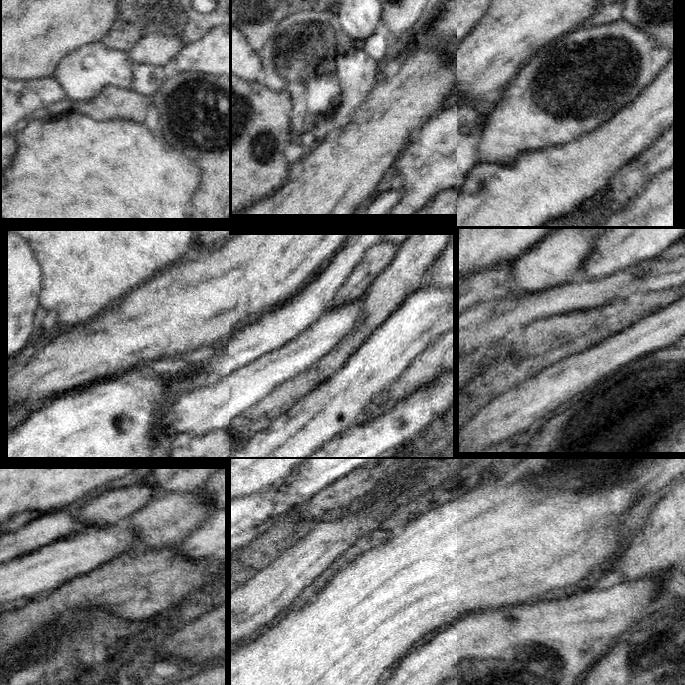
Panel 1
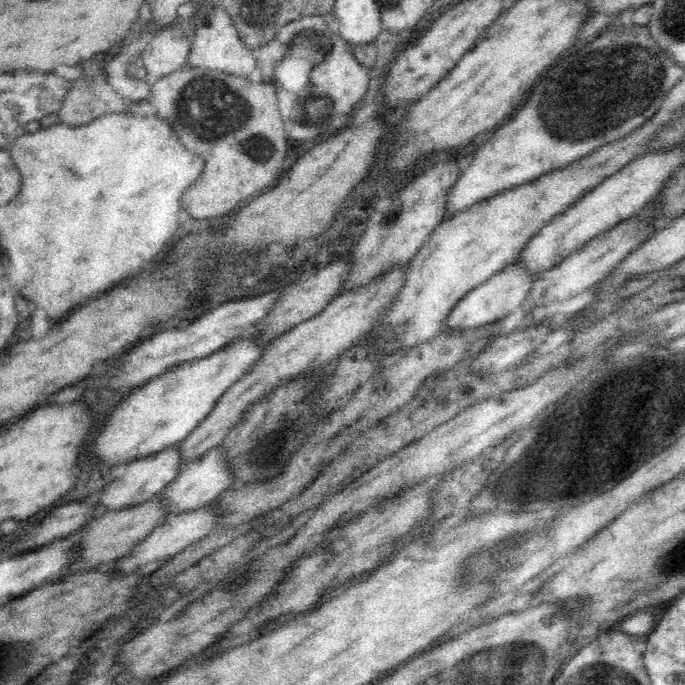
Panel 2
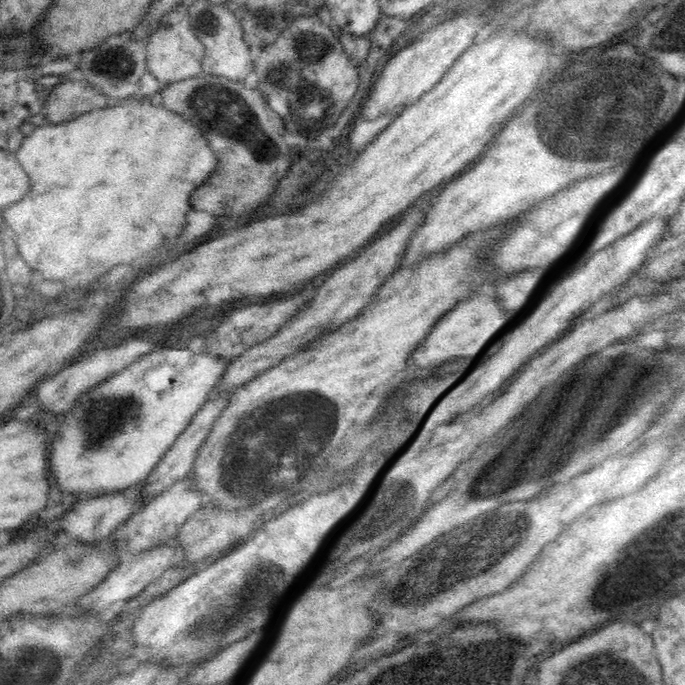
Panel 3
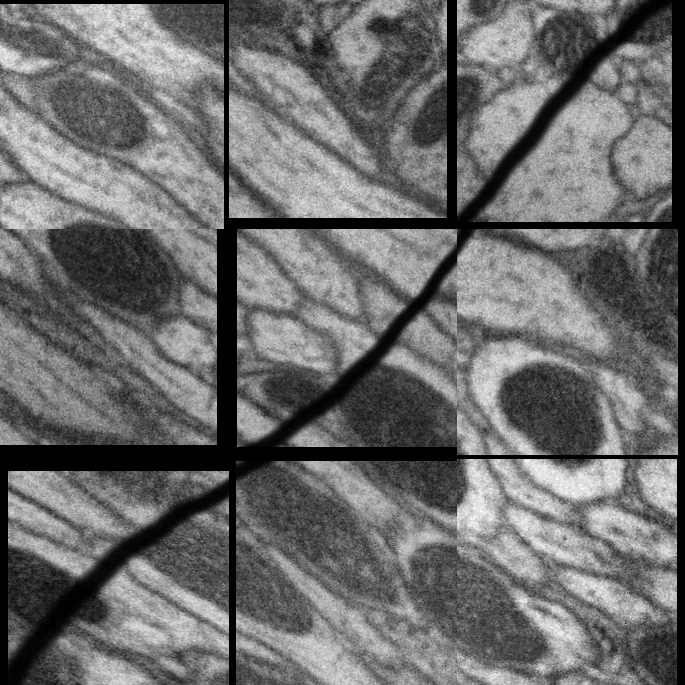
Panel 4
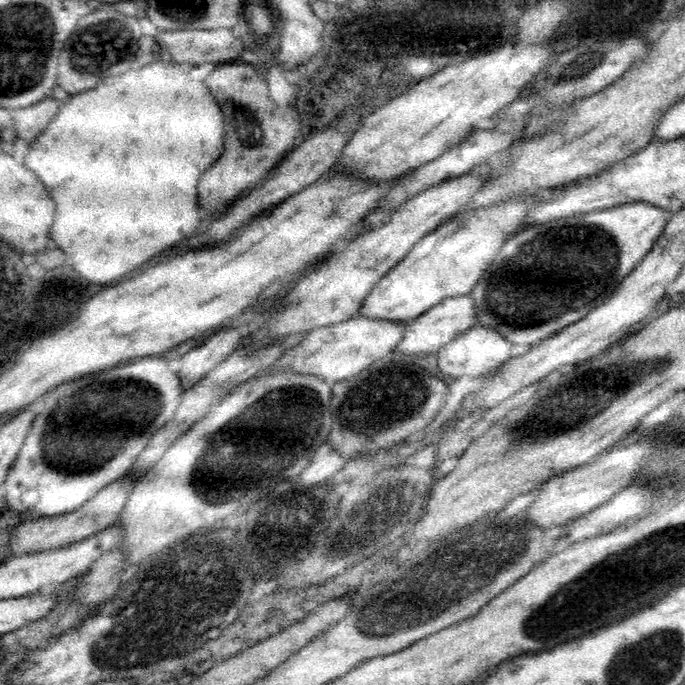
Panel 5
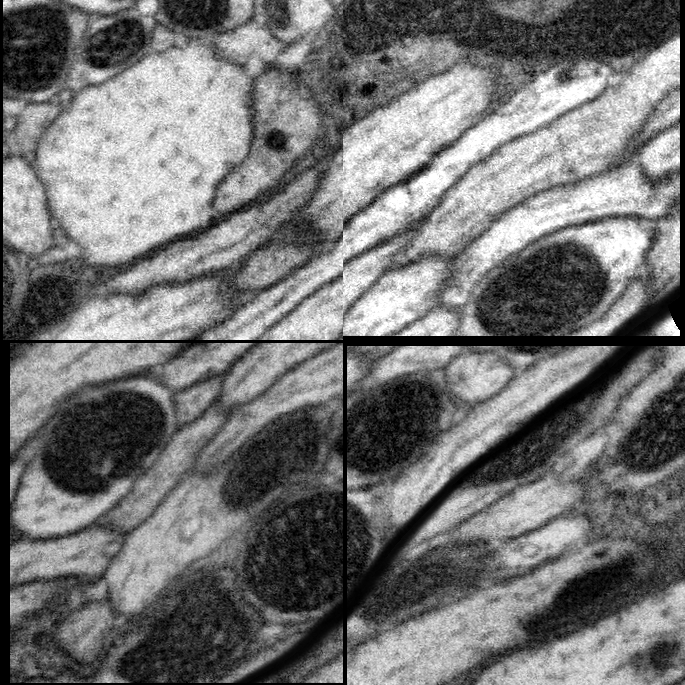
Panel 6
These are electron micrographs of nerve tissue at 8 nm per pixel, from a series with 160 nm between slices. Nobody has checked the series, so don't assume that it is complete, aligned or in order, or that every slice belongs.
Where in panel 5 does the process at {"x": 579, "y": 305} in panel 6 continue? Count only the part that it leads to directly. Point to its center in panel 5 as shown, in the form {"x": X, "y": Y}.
{"x": 554, "y": 272}

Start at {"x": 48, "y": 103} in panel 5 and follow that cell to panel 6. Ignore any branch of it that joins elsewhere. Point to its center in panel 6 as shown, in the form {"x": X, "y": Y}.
{"x": 37, "y": 118}

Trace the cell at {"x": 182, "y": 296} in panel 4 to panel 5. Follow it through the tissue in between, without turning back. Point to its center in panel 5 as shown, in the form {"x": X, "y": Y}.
{"x": 451, "y": 318}

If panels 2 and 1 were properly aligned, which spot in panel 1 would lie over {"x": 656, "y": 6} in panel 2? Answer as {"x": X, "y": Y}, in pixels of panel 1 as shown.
{"x": 623, "y": 1}

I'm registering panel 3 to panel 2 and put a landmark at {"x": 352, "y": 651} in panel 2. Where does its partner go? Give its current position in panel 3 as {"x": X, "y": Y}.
{"x": 331, "y": 631}

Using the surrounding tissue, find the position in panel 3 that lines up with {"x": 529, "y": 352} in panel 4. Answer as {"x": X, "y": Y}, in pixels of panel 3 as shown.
{"x": 126, "y": 366}

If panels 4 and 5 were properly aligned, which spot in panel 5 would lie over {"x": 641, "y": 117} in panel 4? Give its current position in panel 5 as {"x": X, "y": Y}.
{"x": 10, "y": 160}

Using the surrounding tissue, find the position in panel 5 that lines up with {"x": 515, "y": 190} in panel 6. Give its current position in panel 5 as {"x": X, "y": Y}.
{"x": 508, "y": 190}

